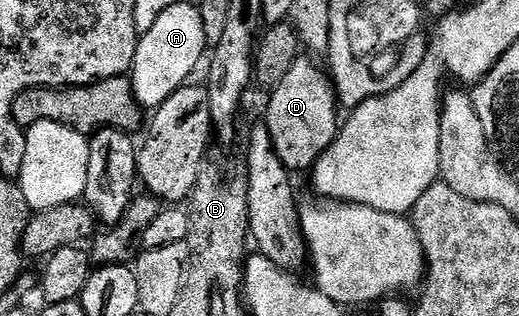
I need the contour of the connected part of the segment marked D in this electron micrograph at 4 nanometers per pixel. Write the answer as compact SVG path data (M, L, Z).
M300 59L289 67L285 79L270 90L271 102L267 105L265 124L273 139L277 159L288 171L310 170L320 155L334 143L341 128L341 106L335 96L335 86L331 78L311 61Z

